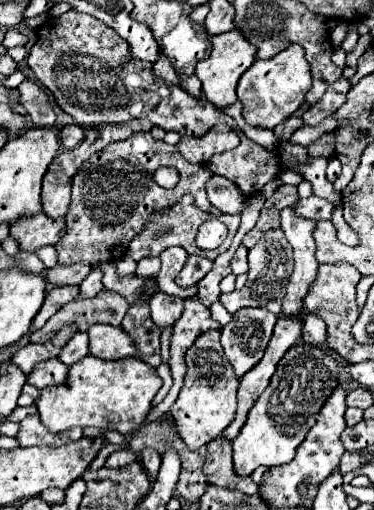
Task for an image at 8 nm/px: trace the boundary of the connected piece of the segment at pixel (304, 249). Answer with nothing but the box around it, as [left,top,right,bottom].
[281,208,319,318]

